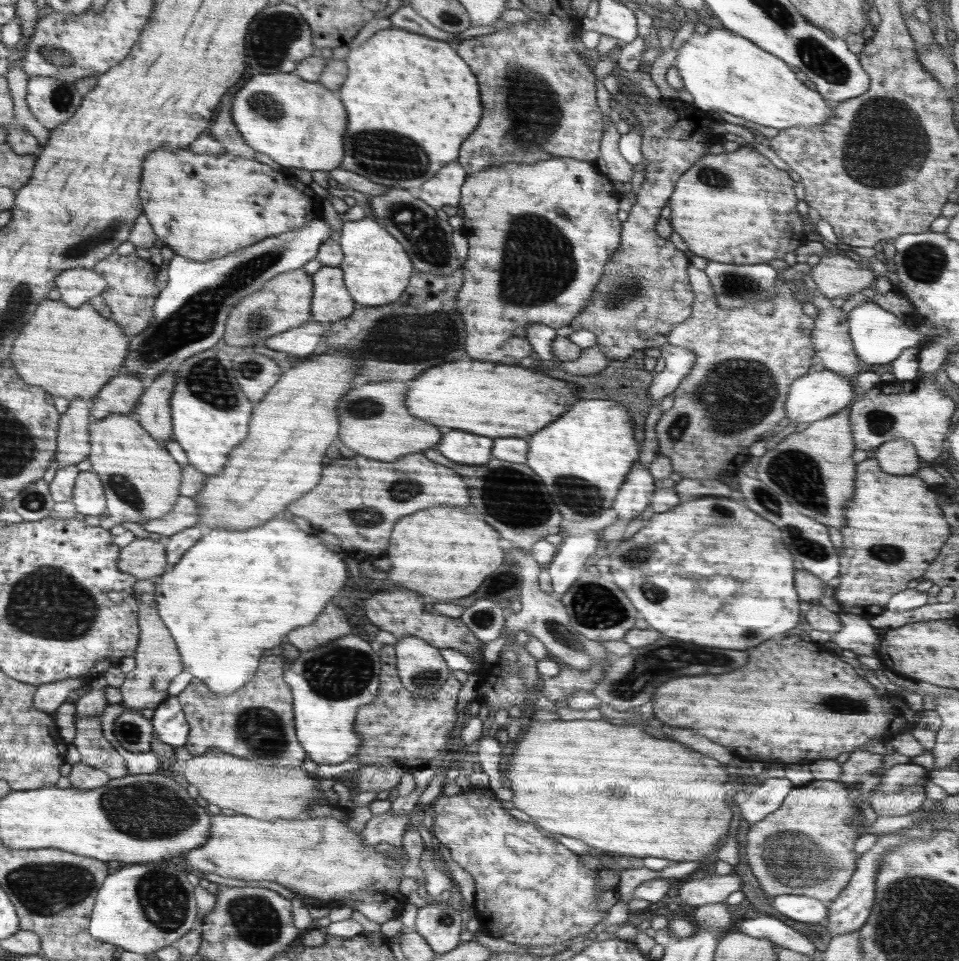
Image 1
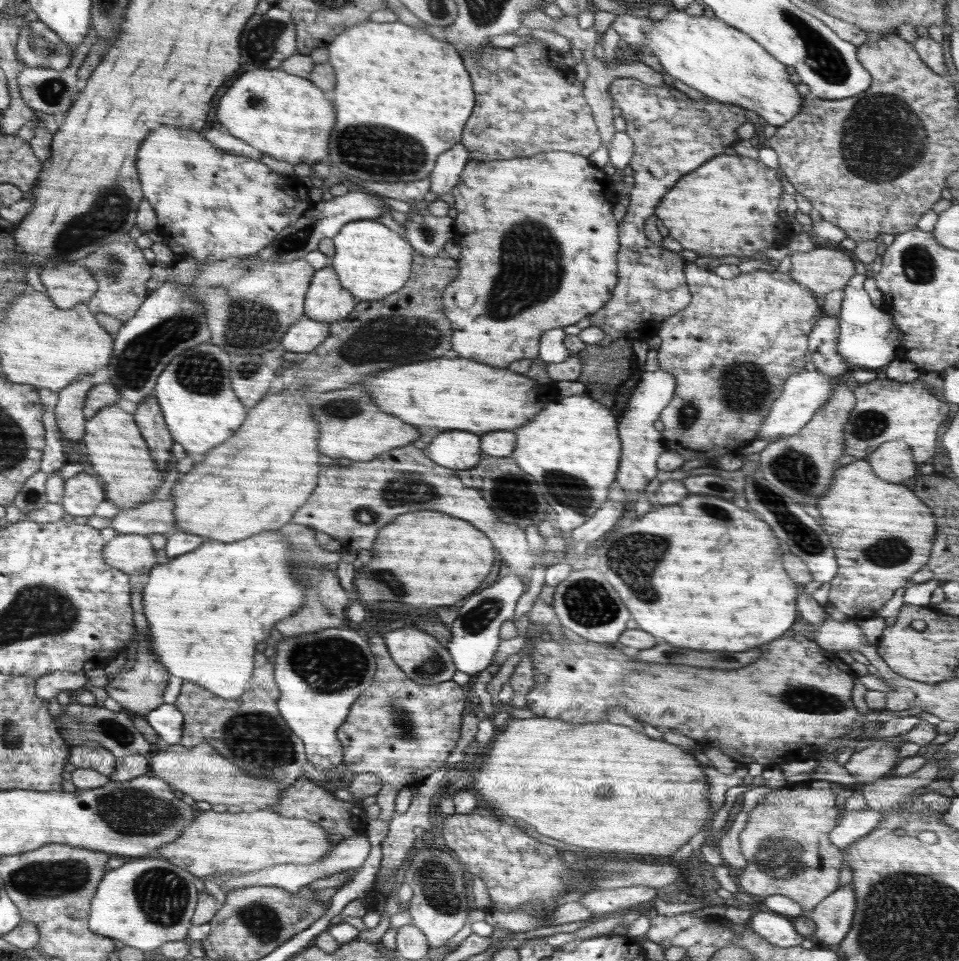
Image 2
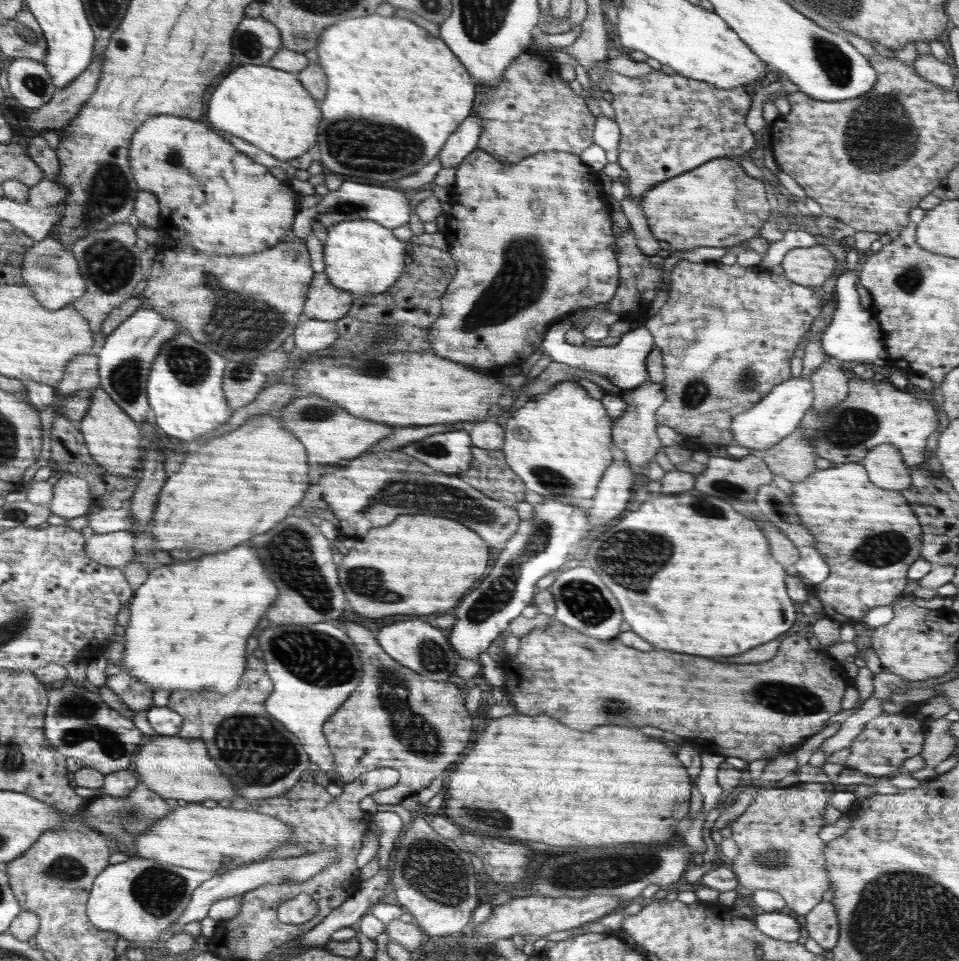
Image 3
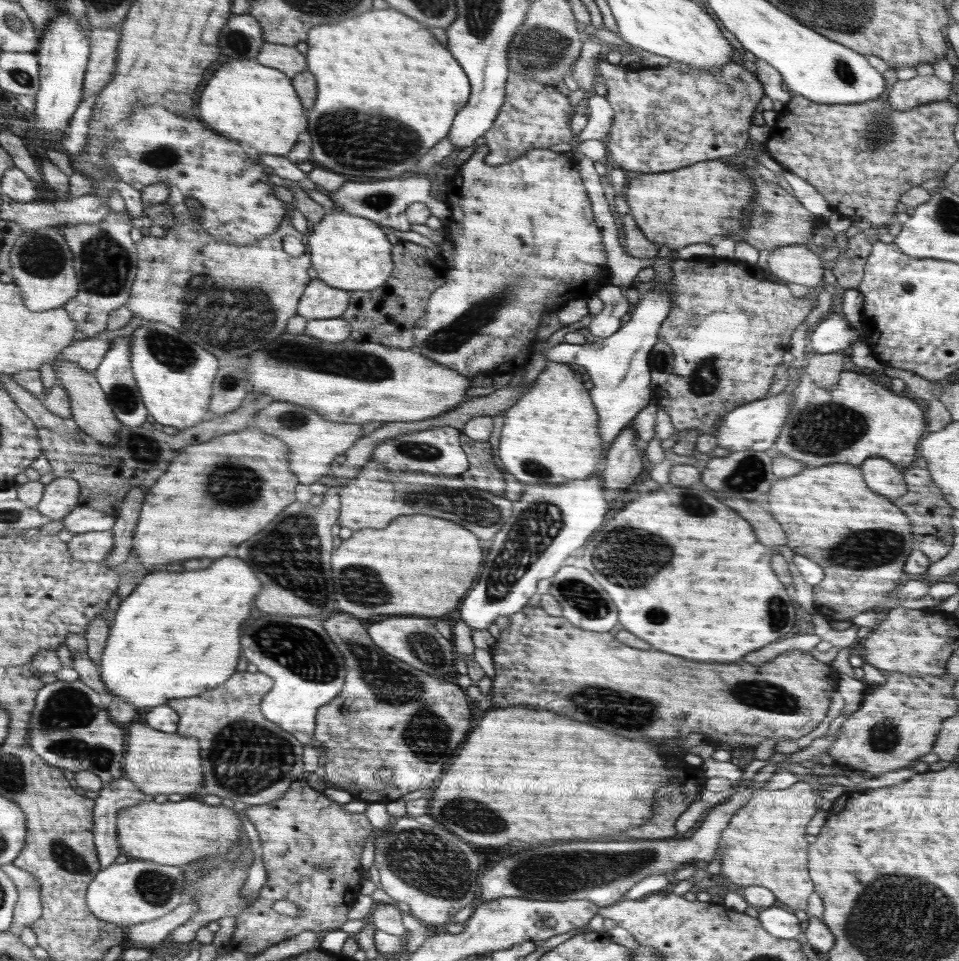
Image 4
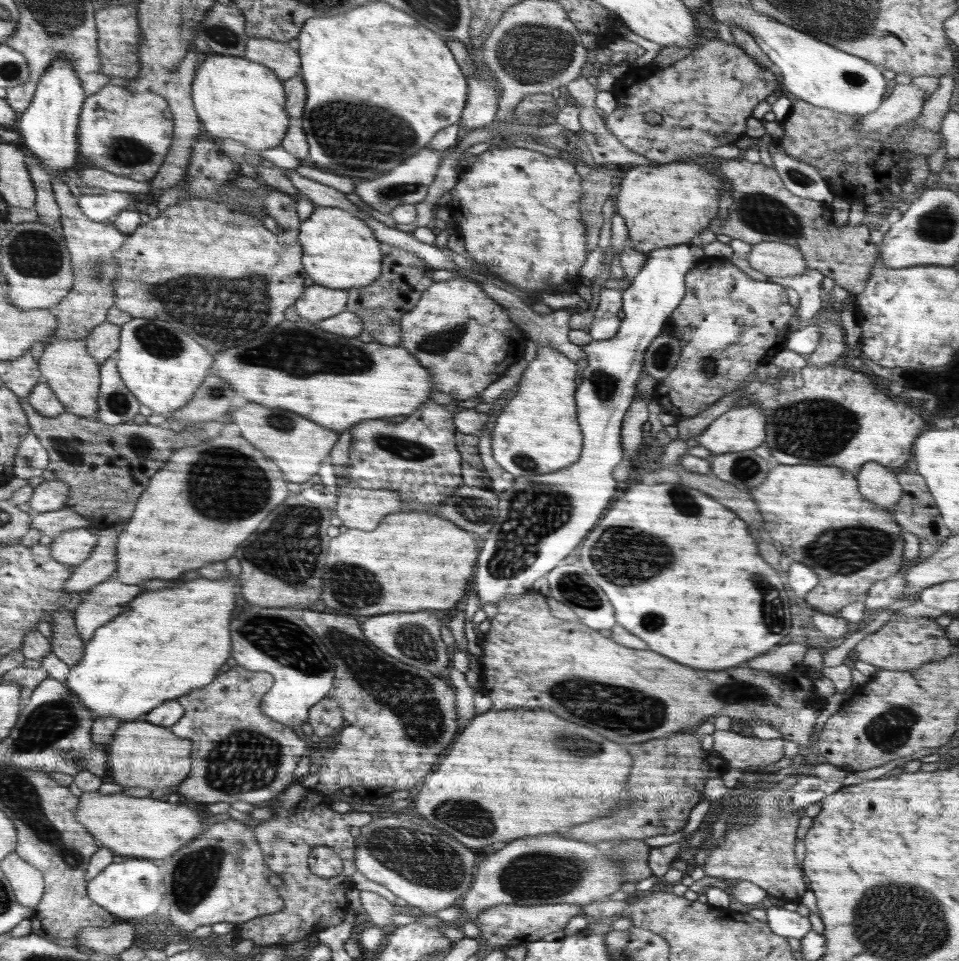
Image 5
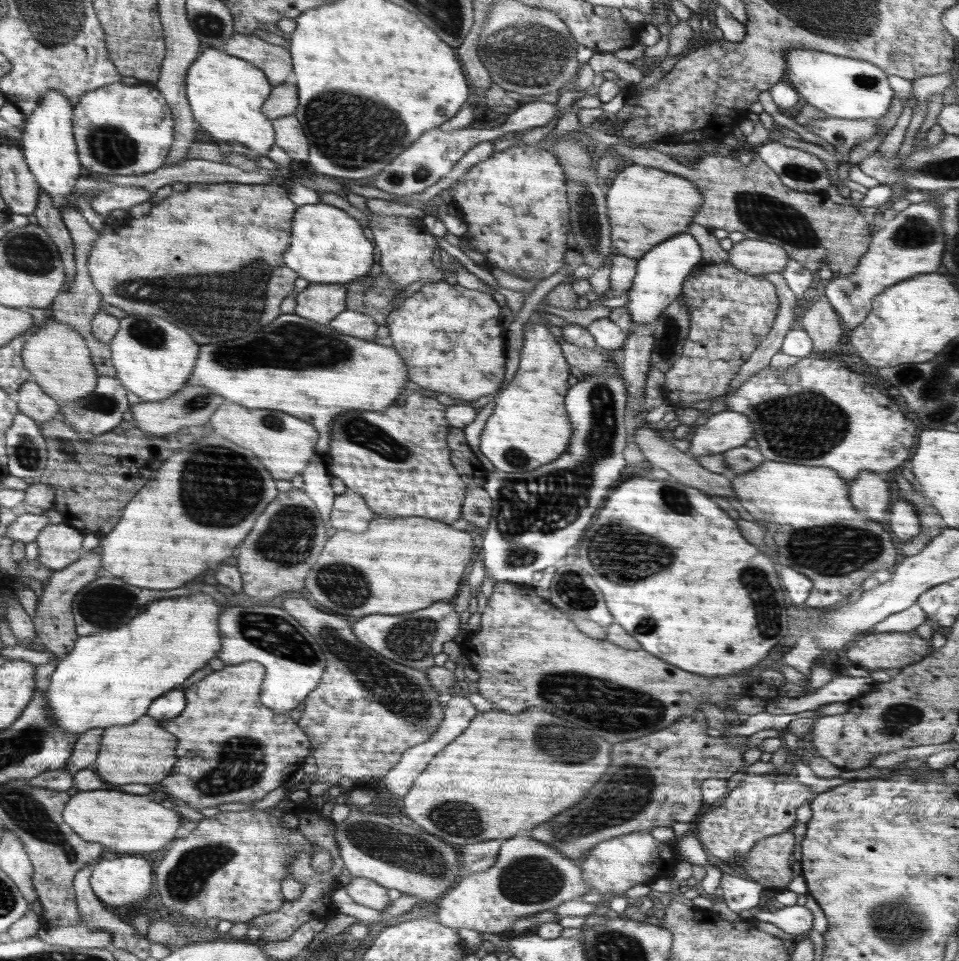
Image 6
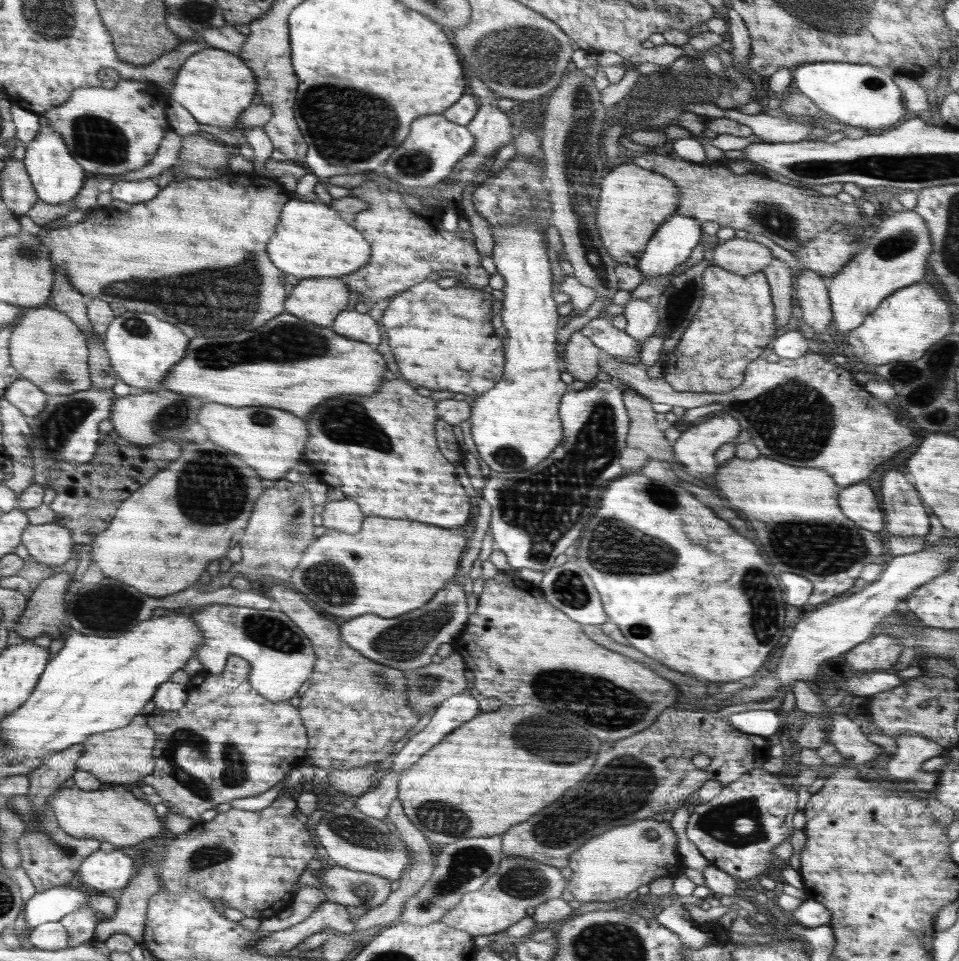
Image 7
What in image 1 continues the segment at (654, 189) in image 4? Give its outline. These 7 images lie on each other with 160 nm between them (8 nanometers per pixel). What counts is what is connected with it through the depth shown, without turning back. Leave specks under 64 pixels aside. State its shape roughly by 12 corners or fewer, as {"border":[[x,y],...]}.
{"border":[[746,144],[676,181],[671,225],[708,261],[807,242],[794,175]]}

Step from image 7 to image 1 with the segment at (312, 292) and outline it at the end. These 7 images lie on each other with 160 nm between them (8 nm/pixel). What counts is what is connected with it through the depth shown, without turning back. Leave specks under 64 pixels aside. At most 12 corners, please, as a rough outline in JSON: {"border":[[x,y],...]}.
{"border":[[340,266],[313,275],[311,319],[334,323],[358,304]]}

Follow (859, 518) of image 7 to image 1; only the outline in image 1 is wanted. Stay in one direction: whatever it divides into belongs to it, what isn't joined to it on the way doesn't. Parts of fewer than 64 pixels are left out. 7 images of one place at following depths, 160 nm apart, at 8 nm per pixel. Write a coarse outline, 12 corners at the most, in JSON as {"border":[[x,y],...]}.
{"border":[[904,439],[884,442],[871,455],[885,473],[914,475],[923,465]]}

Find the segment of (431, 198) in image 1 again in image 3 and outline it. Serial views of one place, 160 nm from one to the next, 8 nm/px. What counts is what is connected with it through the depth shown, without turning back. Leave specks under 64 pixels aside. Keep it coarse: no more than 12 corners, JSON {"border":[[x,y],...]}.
{"border":[[475,112],[437,154],[441,167],[454,168],[477,148],[482,132]]}

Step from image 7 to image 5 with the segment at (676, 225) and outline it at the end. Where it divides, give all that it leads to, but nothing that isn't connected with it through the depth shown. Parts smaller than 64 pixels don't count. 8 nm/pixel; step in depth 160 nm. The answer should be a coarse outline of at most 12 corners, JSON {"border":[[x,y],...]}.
{"border":[[647,253],[619,331],[579,345],[580,460],[515,477],[476,562],[482,608],[556,568],[610,506],[644,356],[705,256]]}

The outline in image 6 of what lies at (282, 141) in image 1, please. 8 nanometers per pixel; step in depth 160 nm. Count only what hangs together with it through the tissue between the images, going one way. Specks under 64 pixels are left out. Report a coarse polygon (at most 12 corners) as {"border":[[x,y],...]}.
{"border":[[208,48],[186,75],[190,110],[218,143],[275,143],[263,70]]}

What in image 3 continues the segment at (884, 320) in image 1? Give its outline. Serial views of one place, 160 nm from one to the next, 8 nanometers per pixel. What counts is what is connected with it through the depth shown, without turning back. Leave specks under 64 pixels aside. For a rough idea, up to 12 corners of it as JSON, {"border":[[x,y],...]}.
{"border":[[846,248],[836,309],[821,336],[837,362],[886,364],[885,337],[856,290],[863,257]]}

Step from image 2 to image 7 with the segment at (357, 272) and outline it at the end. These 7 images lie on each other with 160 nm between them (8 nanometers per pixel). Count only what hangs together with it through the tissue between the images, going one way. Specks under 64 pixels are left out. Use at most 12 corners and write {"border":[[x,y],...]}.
{"border":[[291,198],[267,252],[299,279],[342,277],[371,246],[320,200]]}

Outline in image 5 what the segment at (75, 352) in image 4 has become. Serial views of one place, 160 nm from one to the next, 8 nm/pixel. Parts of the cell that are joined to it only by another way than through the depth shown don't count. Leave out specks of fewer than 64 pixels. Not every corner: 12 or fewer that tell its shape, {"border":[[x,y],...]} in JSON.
{"border":[[103,322],[85,338],[103,364],[119,347],[121,327]]}

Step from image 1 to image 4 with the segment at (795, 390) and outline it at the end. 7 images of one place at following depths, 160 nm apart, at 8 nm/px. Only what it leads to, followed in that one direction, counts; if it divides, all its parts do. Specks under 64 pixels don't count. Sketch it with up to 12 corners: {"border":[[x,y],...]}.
{"border":[[791,387],[737,406],[718,447],[769,452],[790,414]]}

